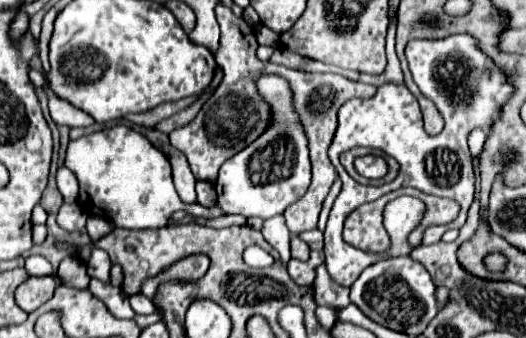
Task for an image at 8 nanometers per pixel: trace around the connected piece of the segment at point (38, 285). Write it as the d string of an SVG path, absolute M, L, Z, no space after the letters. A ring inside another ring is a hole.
M32 276L16 290L16 304L26 312L34 312L38 306L42 306L54 296L54 290L56 290L56 282L52 276L44 276L44 278Z

